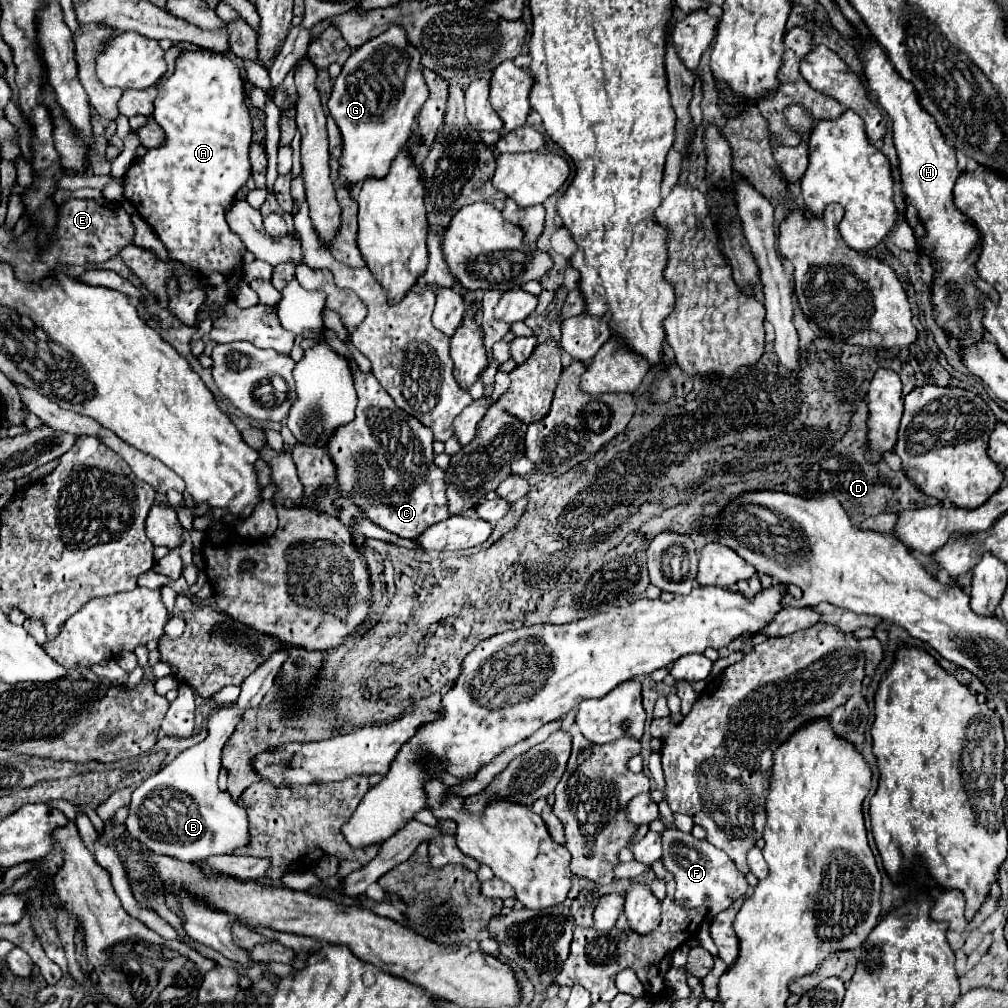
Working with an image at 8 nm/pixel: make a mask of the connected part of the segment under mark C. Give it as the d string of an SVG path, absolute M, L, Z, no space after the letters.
M356 369L354 385L358 391L356 419L350 425L340 427L326 447L330 451L330 459L338 467L340 493L342 493L346 505L350 505L354 511L360 509L360 513L366 519L370 519L372 523L380 525L382 529L386 529L398 537L414 541L430 525L450 517L444 471L434 463L432 429L422 425L416 417L410 417L406 411L398 409L394 405L392 397L382 389L382 385L376 381L376 377L372 373L366 375Z

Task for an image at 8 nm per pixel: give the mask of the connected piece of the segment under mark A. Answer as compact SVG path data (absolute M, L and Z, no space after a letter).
M210 49L184 51L176 59L174 73L158 85L158 95L154 101L152 117L162 127L166 137L160 147L152 147L144 157L134 159L122 177L124 197L136 207L138 215L148 225L152 225L158 239L166 245L168 257L190 267L200 279L200 289L206 293L206 301L200 305L198 313L202 309L224 307L230 299L234 299L242 281L242 257L246 249L238 235L230 231L226 223L226 209L230 209L238 189L246 185L252 173L248 159L248 147L252 141L252 115L246 99L248 93L244 89L240 67L234 65L228 55Z

